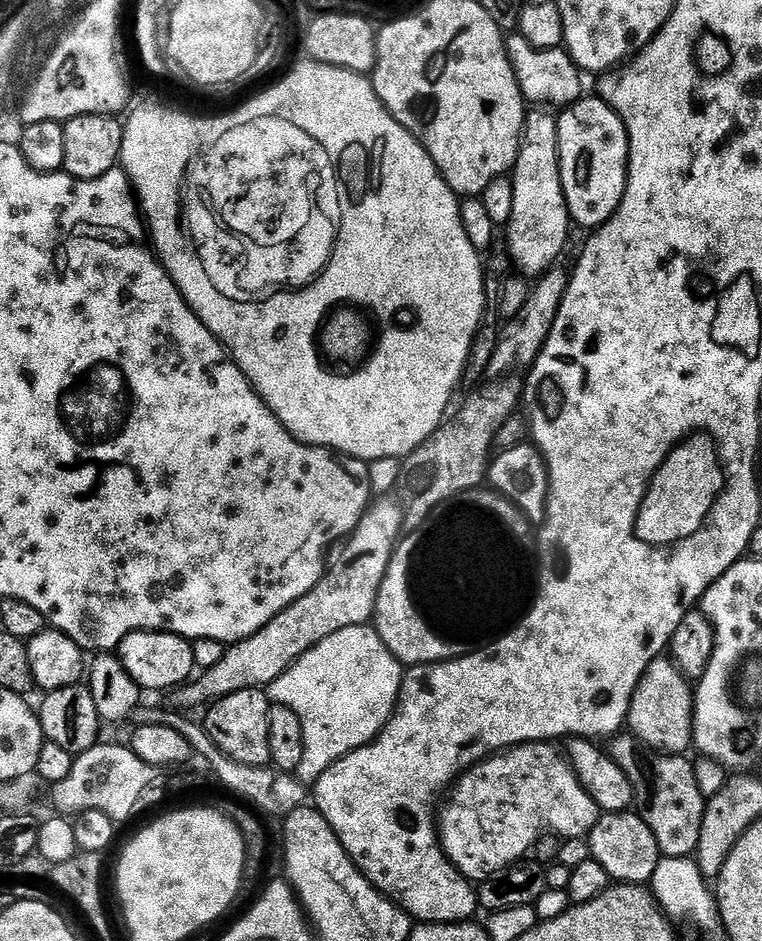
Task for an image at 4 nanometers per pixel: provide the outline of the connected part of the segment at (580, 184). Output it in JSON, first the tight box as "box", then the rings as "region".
{"box":[556,98,628,230],"region":[[[603,98],[595,99],[577,99],[571,106],[565,107],[568,109],[564,113],[559,113],[556,123],[560,143],[560,177],[568,203],[568,215],[572,217],[573,225],[581,224],[587,230],[601,228],[614,215],[624,200],[624,191],[628,185],[628,127]]]}

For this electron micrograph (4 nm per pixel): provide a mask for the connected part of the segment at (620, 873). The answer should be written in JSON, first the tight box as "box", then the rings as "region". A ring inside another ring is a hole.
{"box":[587,811,661,885],"region":[[[635,811],[609,812],[601,815],[600,821],[595,824],[587,837],[587,842],[592,848],[592,859],[597,860],[606,870],[606,874],[613,881],[622,884],[642,884],[647,885],[651,881],[654,870],[658,870],[661,862],[660,847],[650,830],[647,819],[643,815],[635,816]]]}

